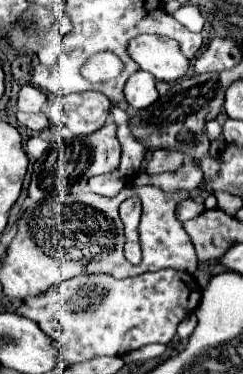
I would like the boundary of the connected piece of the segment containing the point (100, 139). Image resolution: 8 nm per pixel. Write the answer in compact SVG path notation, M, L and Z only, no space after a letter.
M109 121L95 133L85 135L83 145L87 145L87 149L91 149L91 165L87 165L87 169L83 169L83 173L79 173L79 189L83 189L85 179L111 173L119 167L121 143L117 139L117 125L113 121Z

